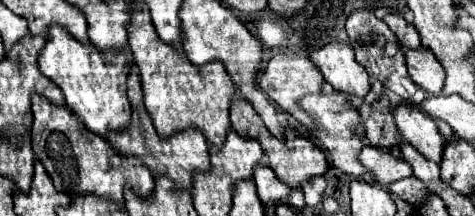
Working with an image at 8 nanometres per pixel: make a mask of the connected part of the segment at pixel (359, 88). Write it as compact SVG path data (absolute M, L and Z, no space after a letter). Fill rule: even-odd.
M331 42L319 50L313 50L311 62L319 68L325 82L337 92L351 94L355 98L365 98L371 90L369 74L363 70L361 64L355 62L349 44Z

